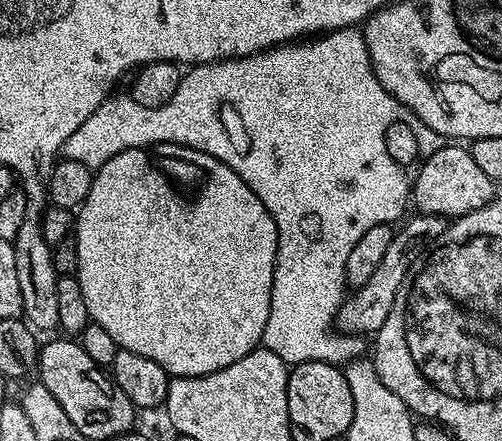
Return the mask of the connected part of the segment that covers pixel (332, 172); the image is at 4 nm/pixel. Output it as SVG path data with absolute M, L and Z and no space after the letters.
M357 27L338 29L332 33L318 36L314 41L317 41L314 45L286 43L276 46L272 51L255 53L251 57L239 57L232 61L194 64L182 72L179 91L175 91L175 95L171 95L171 99L167 99L167 103L163 103L163 107L143 107L139 103L135 103L135 99L131 96L110 95L105 98L103 103L99 103L99 107L95 107L95 111L91 111L91 115L83 122L82 126L73 131L70 138L61 144L60 156L66 161L83 163L88 169L96 171L100 165L107 163L107 159L119 155L119 151L143 149L147 145L186 145L195 151L203 151L207 155L219 159L219 163L227 163L227 167L231 167L231 171L235 171L235 175L239 175L239 179L243 179L243 183L247 183L247 187L251 187L251 191L255 191L255 195L259 195L263 207L267 207L267 211L275 219L277 228L277 262L273 272L271 311L267 315L267 327L261 336L261 345L275 351L275 355L279 355L279 359L283 359L285 364L290 367L304 361L322 361L328 365L344 367L349 362L358 360L364 354L361 352L365 349L364 343L361 342L364 340L360 336L338 335L334 332L337 314L347 296L345 280L347 259L350 258L351 249L355 247L355 243L359 243L359 239L363 239L363 235L367 235L367 231L371 231L371 227L393 225L397 223L397 220L400 222L406 216L406 214L404 215L405 204L408 206L411 201L411 181L408 176L405 178L406 170L402 165L395 163L395 159L391 159L391 155L387 155L387 127L391 127L391 123L402 120L403 106L400 101L389 94L387 87L383 87L383 83L375 75L373 64L369 61L364 32Z

